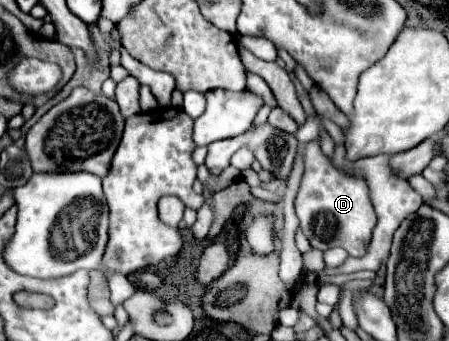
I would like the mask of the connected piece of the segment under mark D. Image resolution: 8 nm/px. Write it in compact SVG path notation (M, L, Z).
M318 141L304 145L304 175L300 181L298 195L294 199L296 217L300 229L314 249L326 251L332 247L342 247L352 257L362 257L366 253L366 243L370 241L372 229L376 225L376 213L368 197L368 185L362 177L344 175L336 169L330 159L320 151Z

